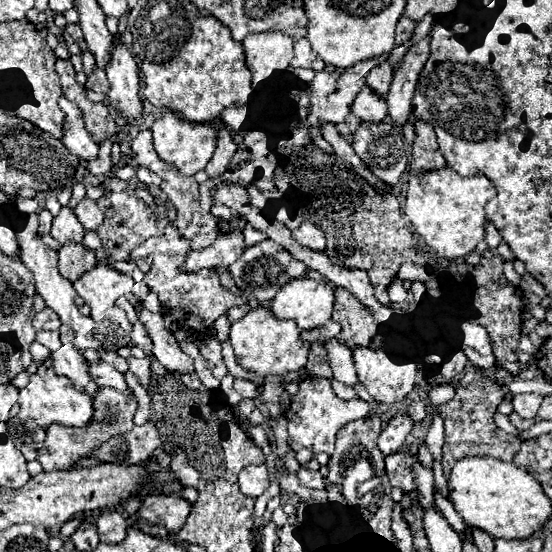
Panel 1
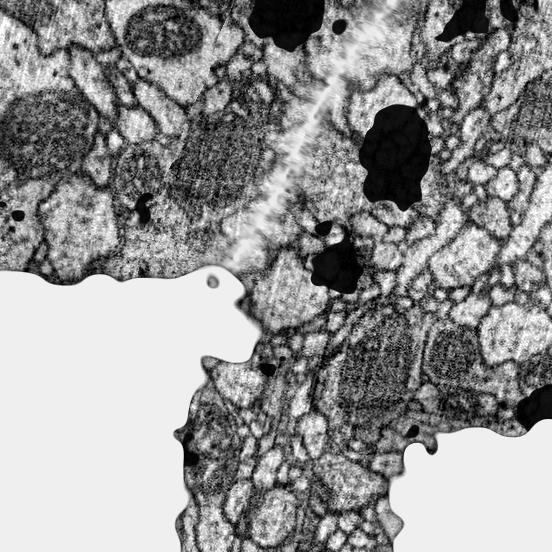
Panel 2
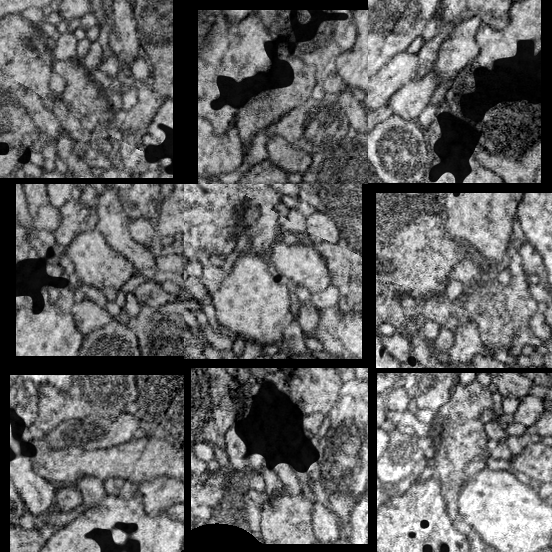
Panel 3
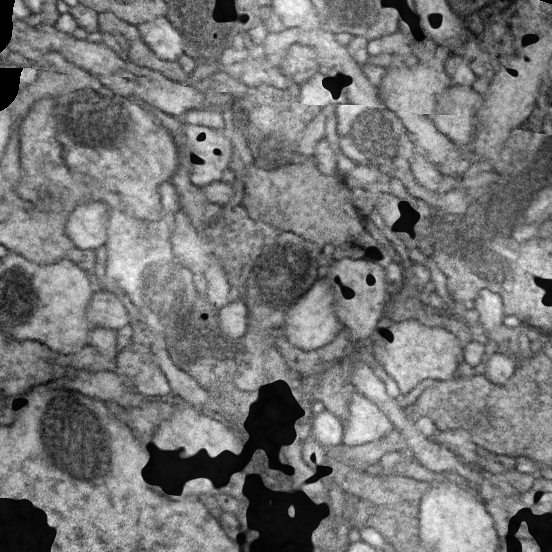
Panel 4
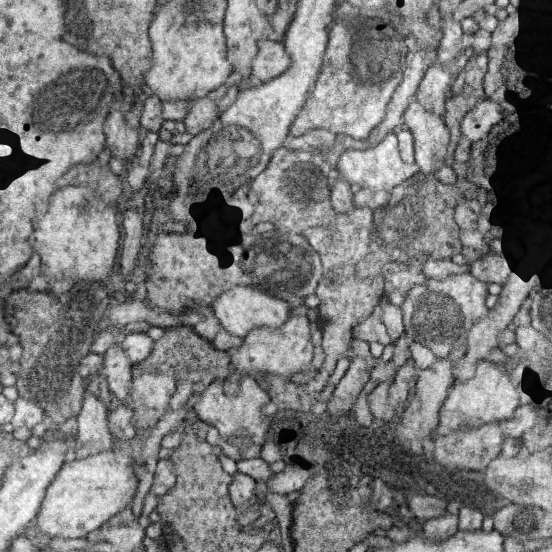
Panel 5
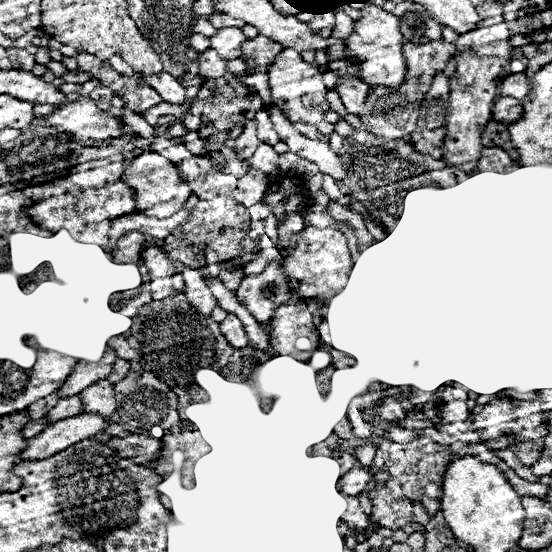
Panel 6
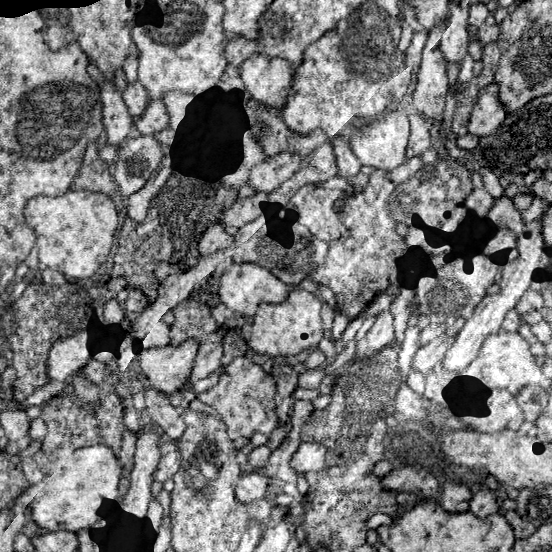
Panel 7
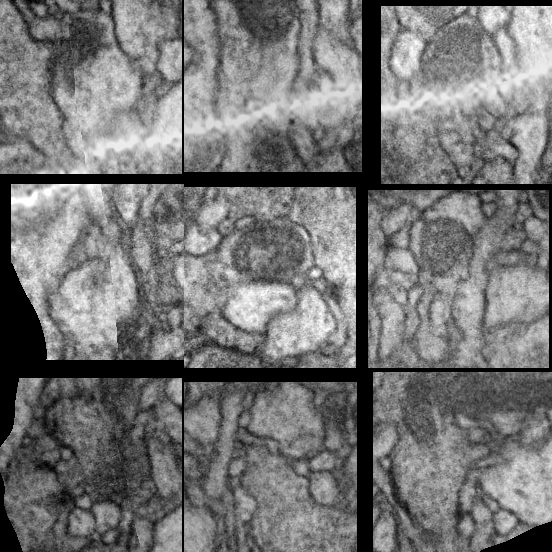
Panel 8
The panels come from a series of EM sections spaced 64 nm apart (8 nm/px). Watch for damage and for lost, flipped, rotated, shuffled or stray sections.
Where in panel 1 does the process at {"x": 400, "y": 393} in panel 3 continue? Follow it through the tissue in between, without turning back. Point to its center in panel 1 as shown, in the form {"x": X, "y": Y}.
{"x": 416, "y": 410}

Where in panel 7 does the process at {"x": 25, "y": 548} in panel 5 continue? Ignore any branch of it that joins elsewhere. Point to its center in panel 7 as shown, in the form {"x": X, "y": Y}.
{"x": 21, "y": 544}

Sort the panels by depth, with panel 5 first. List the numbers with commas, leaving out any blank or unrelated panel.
5, 8, 4, 7, 1, 6, 2, 3

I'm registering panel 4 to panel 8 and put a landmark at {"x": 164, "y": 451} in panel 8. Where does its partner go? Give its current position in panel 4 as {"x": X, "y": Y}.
{"x": 367, "y": 482}

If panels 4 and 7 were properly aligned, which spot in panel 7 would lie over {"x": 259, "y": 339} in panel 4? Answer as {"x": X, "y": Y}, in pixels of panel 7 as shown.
{"x": 199, "y": 269}

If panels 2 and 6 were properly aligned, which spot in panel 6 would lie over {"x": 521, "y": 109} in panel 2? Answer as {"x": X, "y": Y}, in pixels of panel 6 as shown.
{"x": 163, "y": 44}

